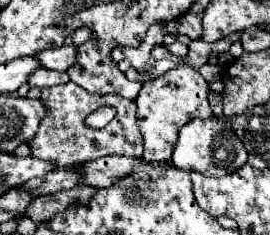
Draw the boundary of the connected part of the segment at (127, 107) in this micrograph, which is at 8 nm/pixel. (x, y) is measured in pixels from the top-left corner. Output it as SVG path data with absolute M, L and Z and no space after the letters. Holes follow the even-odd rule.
M73 81L65 85L45 87L41 91L41 101L49 111L41 121L41 127L33 139L29 139L31 157L45 159L57 163L57 167L79 167L83 161L105 157L105 155L127 155L127 157L141 157L143 153L143 139L137 127L137 107L135 101L125 99L121 95L93 95L83 91ZM99 107L113 107L117 111L115 119L99 131L91 131L85 127L85 117L99 109Z

